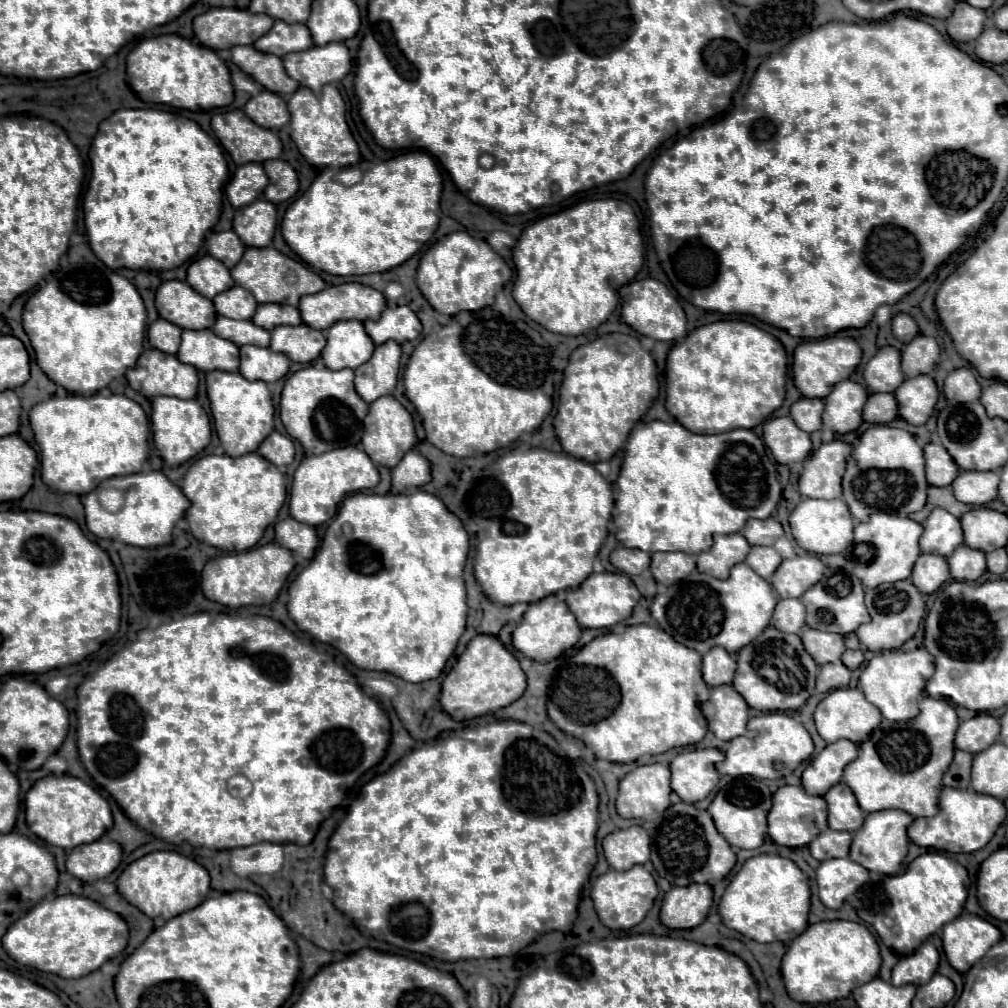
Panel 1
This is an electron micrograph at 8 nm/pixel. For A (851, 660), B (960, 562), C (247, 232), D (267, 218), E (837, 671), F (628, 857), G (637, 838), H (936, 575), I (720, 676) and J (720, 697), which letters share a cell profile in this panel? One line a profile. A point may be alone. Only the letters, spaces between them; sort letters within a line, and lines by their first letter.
A
B
C D
E
F G
H
I
J

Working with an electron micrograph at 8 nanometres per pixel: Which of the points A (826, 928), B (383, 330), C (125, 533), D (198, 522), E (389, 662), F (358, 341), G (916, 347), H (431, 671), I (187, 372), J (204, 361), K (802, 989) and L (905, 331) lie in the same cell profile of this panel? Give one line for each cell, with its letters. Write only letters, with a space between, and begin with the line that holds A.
A K
B
C
D
E H
F
G
I
J
L

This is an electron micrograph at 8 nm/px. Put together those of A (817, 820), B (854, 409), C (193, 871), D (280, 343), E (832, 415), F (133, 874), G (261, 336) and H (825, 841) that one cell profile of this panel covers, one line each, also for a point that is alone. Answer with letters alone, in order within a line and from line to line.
A
B E
C F
D
G
H

